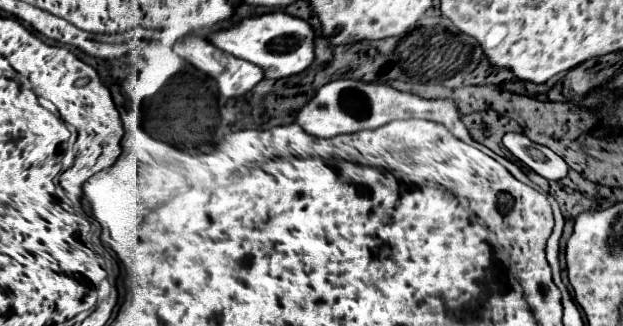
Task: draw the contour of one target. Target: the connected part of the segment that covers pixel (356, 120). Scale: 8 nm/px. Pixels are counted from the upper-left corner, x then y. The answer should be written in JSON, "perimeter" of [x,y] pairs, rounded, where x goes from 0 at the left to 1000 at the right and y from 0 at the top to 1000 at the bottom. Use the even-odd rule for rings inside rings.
{"perimeter":[[[538,245],[538,252],[515,264],[506,282],[506,294],[480,337],[480,350],[474,356],[474,374],[499,417],[535,423],[544,411],[605,393],[605,387],[615,387],[628,368],[650,368],[650,362],[682,362],[682,368],[705,374],[705,380],[717,387],[737,429],[743,429],[762,454],[772,454],[772,442],[766,442],[753,417],[750,393],[737,368],[740,350],[734,344],[734,325],[727,313],[721,313],[721,307],[679,307],[673,294],[640,282],[621,258],[592,258],[592,252],[579,252],[579,245]]]}

